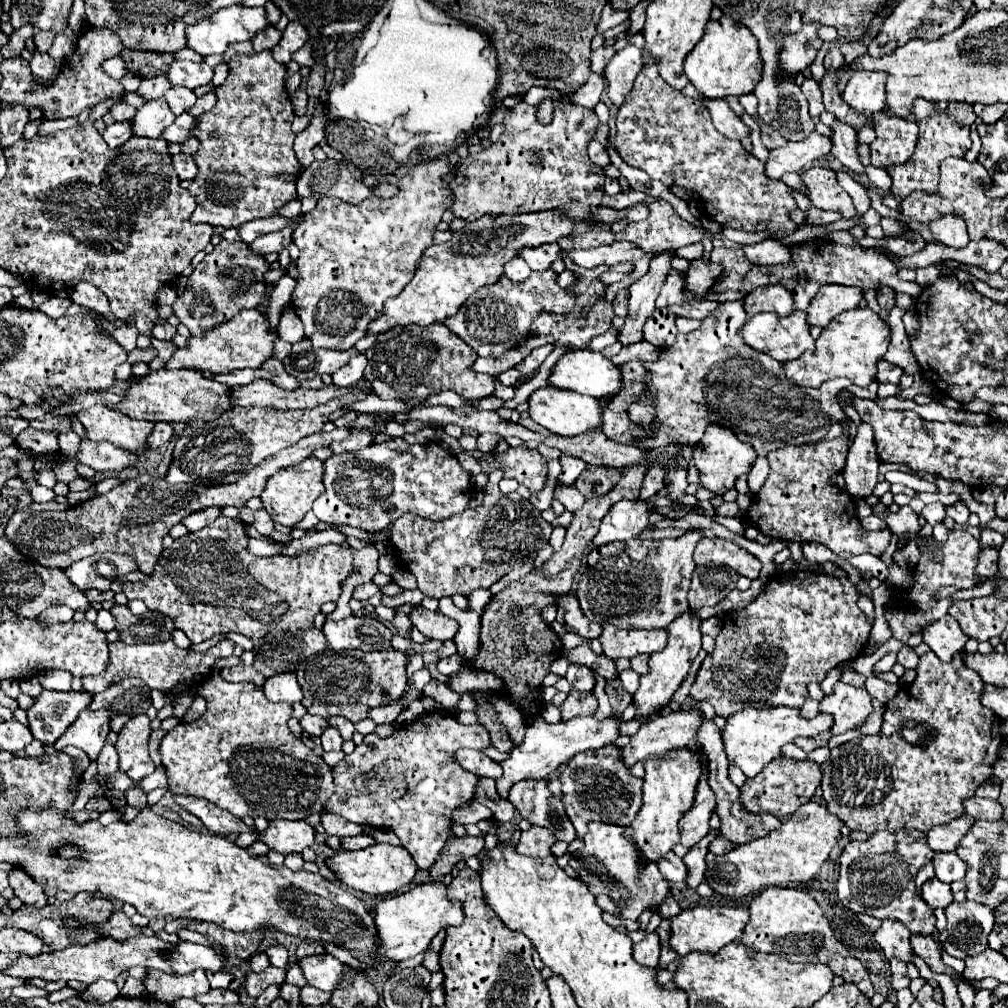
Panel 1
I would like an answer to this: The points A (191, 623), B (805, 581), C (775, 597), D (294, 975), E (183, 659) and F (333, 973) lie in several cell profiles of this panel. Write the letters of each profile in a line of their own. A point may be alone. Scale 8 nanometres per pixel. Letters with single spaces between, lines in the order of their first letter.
A
B C
D
E
F

